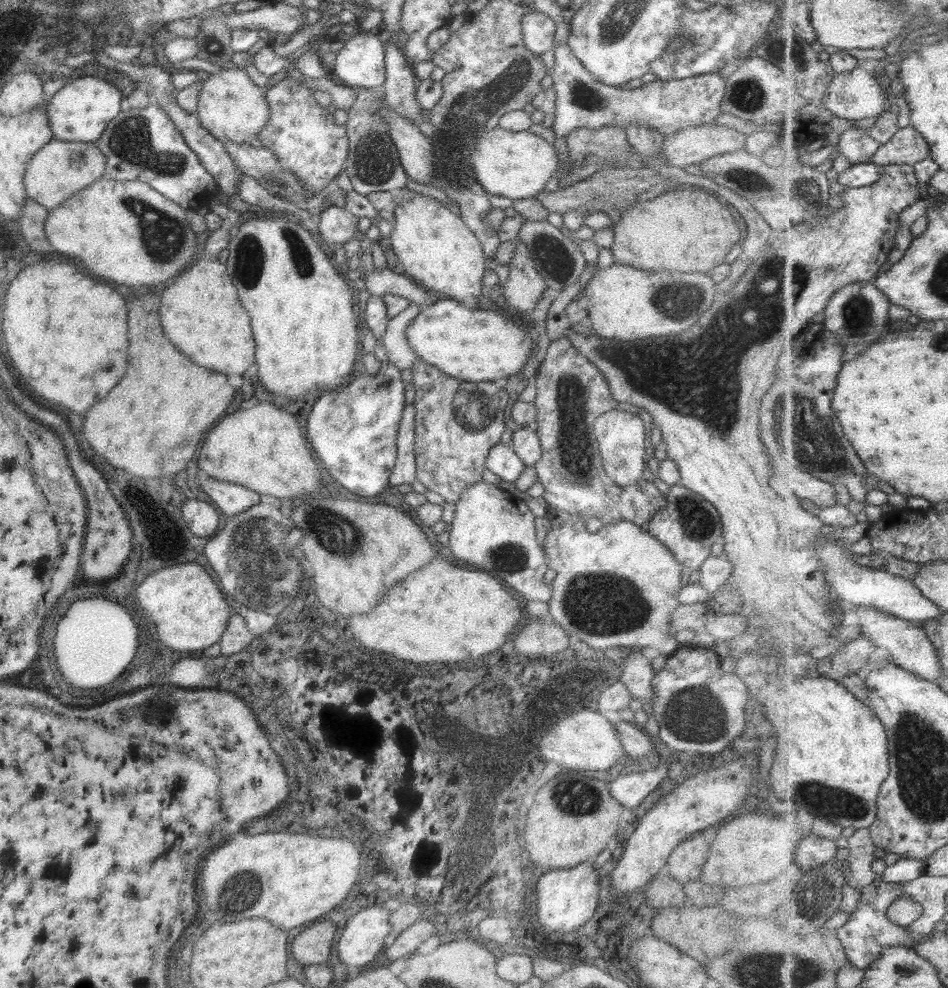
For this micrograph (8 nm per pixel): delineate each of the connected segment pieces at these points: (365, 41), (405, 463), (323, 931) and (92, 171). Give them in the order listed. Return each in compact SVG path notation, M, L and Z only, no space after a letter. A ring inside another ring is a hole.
M349 32L329 73L353 89L380 85L384 81L384 45L375 32Z
M404 404L395 438L396 457L388 474L388 484L411 484L415 480L414 463L414 409Z
M317 922L291 940L291 958L307 966L307 964L325 964L331 942L333 942L335 926L331 922Z
M52 138L44 144L26 164L23 186L26 198L53 210L72 194L95 182L104 173L105 157L95 143L63 142Z

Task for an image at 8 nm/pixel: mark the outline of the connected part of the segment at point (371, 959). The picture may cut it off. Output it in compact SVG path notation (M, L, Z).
M369 906L353 914L335 944L335 954L343 968L360 971L376 964L375 956L383 946L387 926L387 910L381 906Z

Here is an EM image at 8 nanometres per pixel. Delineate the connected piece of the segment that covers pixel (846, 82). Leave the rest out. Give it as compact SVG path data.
M859 66L851 72L836 74L824 94L824 105L835 116L847 120L863 120L863 118L878 118L885 112L885 91L883 85L877 82L873 72L863 70Z

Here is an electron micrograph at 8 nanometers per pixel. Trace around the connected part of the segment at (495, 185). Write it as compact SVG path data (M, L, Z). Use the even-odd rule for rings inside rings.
M496 126L477 138L475 148L470 152L470 165L479 186L489 195L521 200L543 192L545 182L557 170L554 145L529 131L509 132Z

